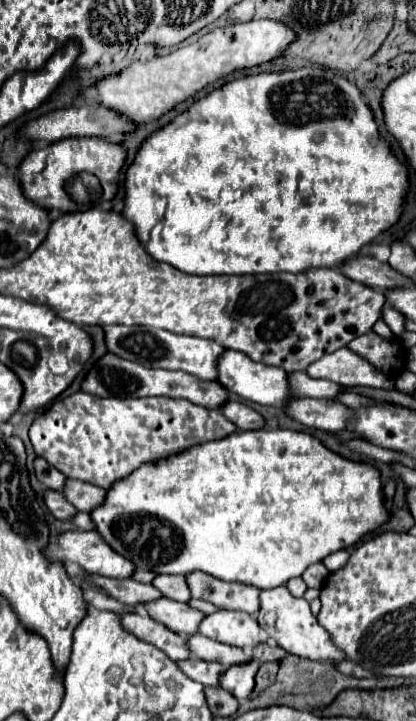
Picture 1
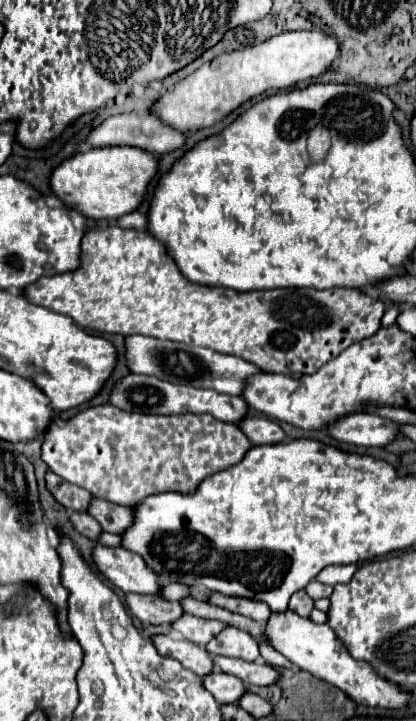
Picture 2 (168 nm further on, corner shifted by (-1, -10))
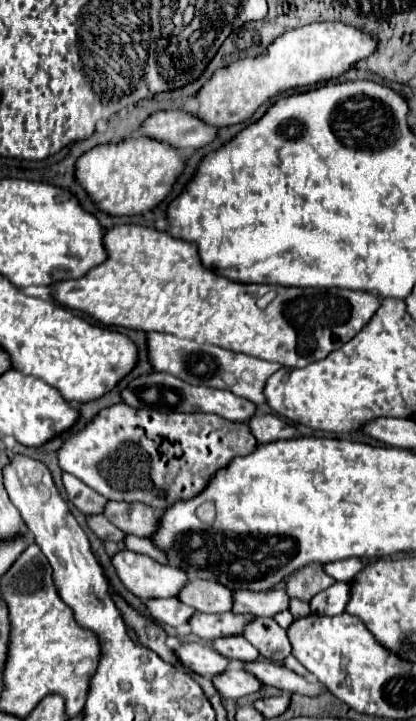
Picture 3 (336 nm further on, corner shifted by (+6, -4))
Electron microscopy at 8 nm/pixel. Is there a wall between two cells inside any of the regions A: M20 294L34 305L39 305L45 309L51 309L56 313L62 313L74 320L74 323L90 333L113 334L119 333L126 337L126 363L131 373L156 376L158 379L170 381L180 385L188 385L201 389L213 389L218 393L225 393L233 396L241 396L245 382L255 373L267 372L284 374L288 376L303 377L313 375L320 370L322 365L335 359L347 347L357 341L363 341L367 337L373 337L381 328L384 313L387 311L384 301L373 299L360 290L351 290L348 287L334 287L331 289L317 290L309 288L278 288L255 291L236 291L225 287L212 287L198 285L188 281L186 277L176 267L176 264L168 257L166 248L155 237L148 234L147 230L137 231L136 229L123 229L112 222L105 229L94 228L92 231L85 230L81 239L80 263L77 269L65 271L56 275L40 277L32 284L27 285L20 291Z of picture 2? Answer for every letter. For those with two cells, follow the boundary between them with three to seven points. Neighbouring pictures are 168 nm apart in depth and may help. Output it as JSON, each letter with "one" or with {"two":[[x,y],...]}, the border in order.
{"A":{"two":[[125,336],[139,333],[205,346],[248,360],[259,371]]}}

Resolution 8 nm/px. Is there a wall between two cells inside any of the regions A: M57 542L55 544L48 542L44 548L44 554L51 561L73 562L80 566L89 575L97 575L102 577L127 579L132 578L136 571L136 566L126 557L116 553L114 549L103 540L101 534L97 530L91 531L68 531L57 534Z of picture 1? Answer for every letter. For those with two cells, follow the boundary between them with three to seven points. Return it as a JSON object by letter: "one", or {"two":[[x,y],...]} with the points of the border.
{"A":"one"}

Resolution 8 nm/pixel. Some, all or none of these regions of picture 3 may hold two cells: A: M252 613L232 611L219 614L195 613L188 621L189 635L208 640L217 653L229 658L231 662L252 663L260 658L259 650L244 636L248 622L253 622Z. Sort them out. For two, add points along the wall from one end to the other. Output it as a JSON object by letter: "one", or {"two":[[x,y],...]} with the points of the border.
{"A":{"two":[[243,634],[221,636],[210,642]]}}

